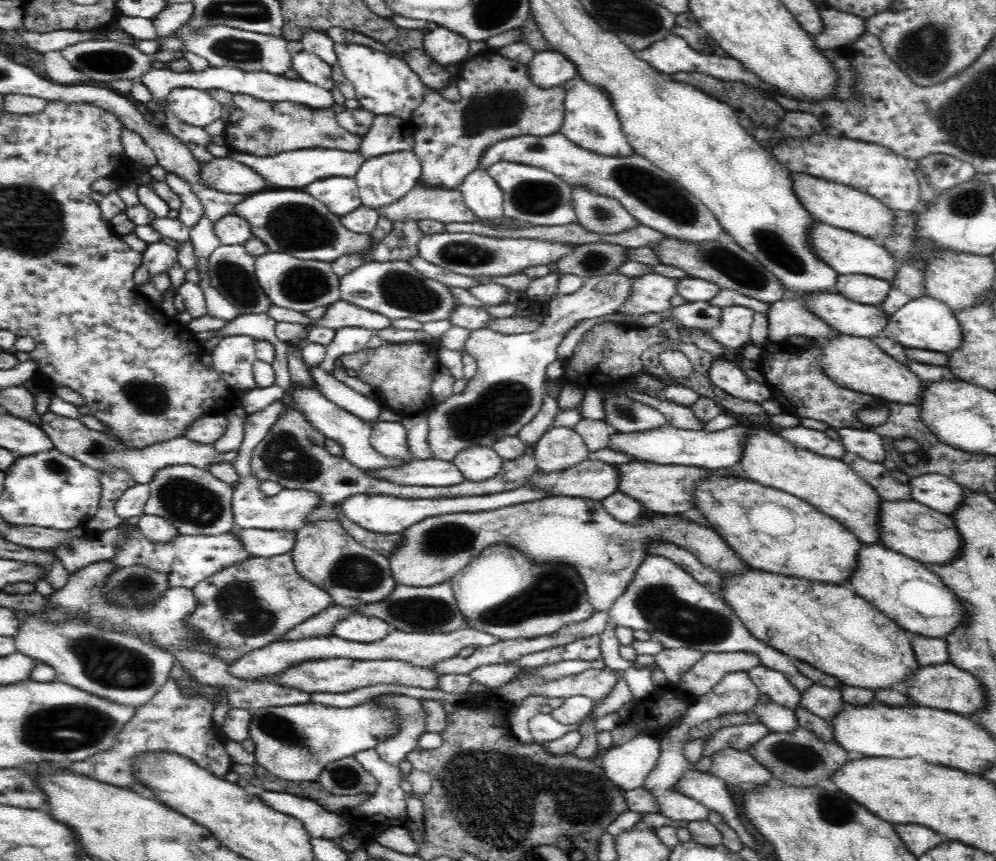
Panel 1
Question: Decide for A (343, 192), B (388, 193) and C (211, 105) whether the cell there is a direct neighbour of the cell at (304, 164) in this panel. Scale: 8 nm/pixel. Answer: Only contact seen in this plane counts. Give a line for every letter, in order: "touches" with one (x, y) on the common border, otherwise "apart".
A: touches (328, 177)
B: touches (358, 167)
C: apart

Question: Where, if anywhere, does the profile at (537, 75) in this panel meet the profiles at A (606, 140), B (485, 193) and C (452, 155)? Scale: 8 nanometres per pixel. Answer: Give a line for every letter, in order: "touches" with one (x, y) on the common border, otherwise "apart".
A: touches (569, 79)
B: apart
C: touches (537, 84)

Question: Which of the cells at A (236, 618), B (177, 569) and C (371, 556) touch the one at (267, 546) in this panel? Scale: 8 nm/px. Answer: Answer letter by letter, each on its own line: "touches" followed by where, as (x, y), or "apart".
A: touches (272, 555)
B: touches (243, 546)
C: touches (295, 542)

